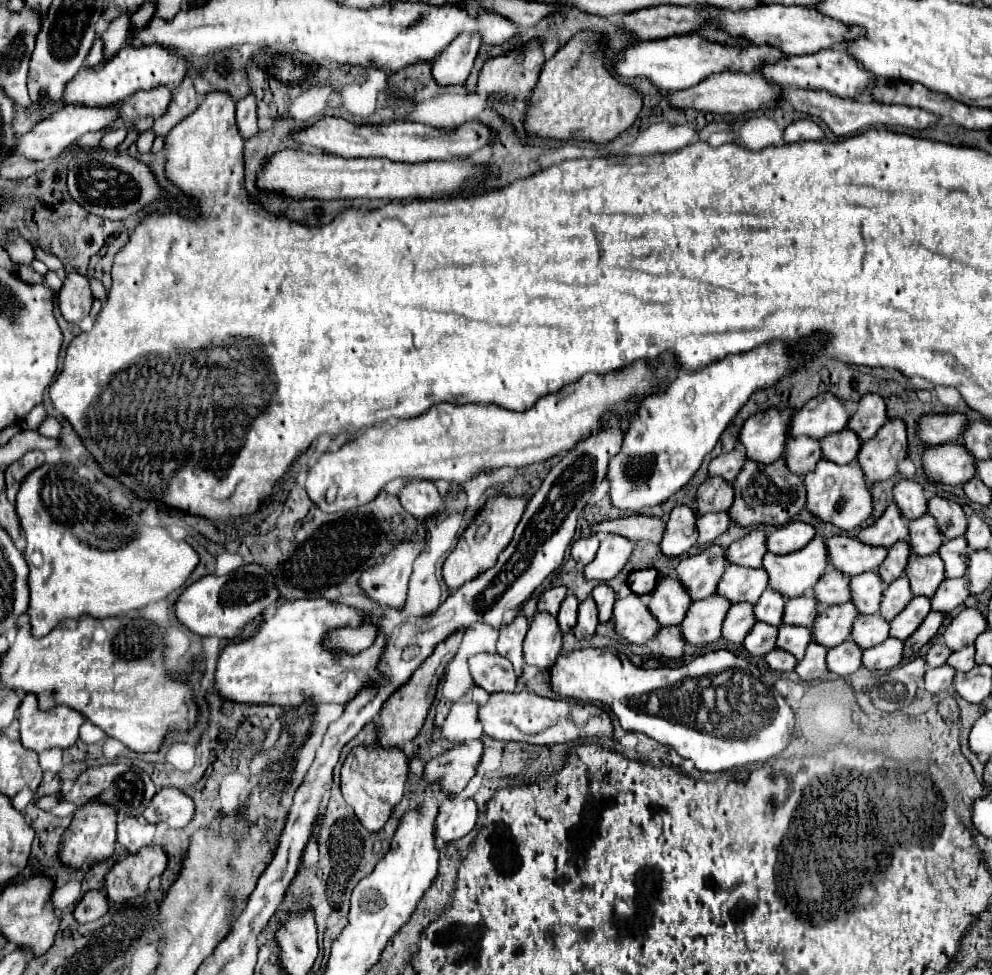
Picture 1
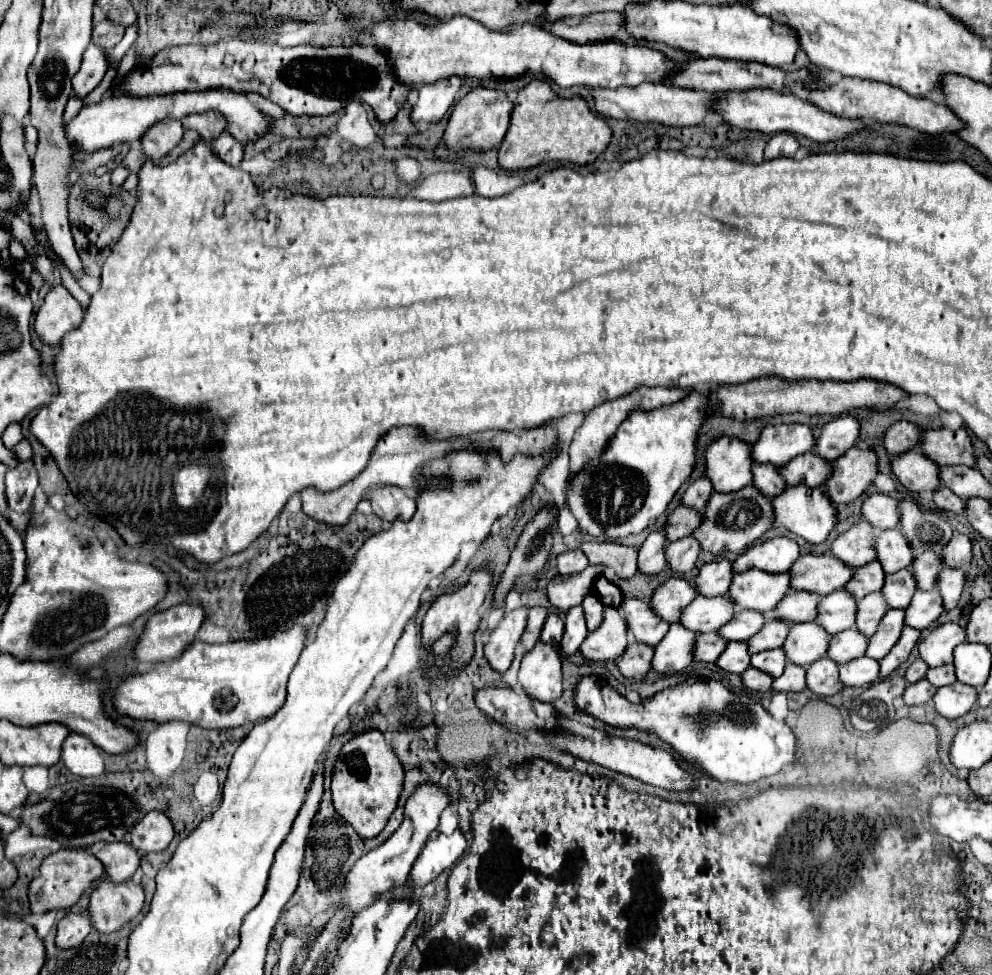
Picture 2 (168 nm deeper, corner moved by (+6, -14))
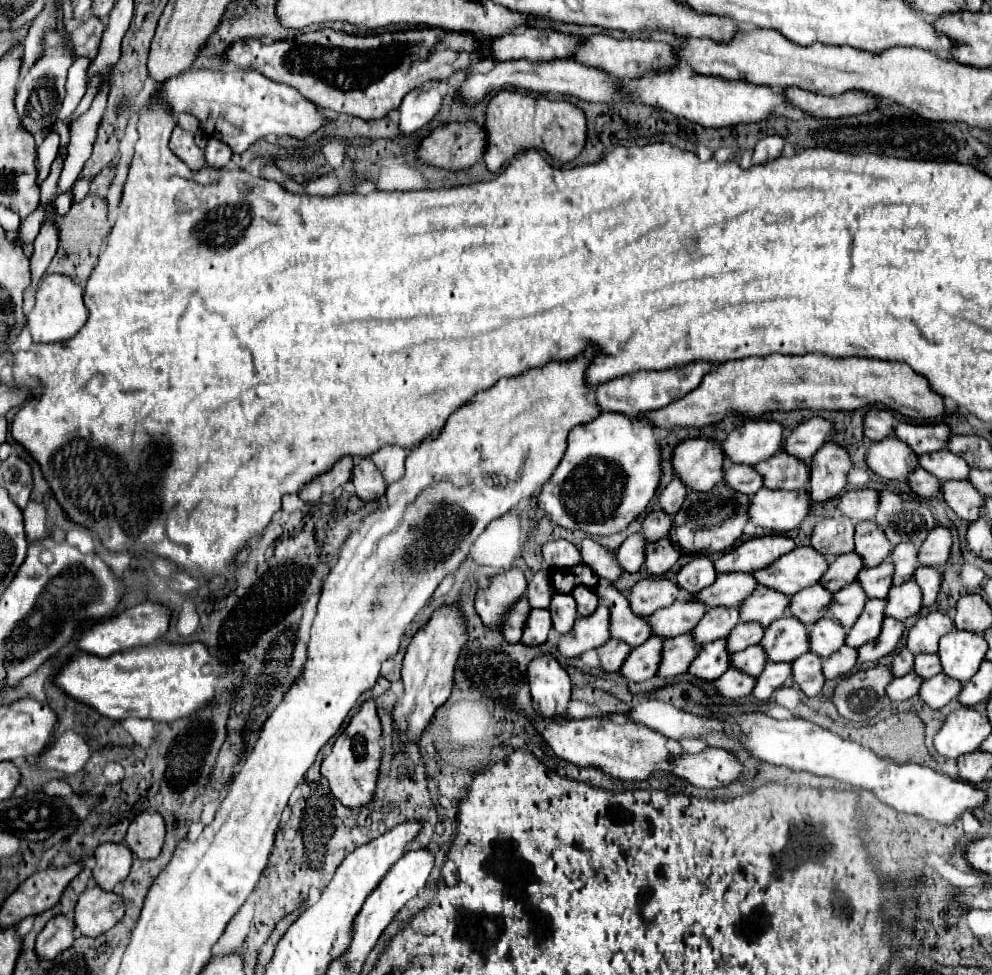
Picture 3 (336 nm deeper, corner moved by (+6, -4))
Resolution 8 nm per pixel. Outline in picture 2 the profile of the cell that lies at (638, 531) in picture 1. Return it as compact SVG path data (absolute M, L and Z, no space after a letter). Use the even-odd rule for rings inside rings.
M584 542L580 546L590 564L614 568L620 578L630 578L638 572L638 546L622 546L616 542Z

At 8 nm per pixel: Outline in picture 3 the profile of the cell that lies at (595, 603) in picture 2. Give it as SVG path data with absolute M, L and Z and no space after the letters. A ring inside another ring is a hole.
M576 586L570 594L576 600L576 608L580 616L590 616L596 610L598 600L596 600L596 594L588 586Z

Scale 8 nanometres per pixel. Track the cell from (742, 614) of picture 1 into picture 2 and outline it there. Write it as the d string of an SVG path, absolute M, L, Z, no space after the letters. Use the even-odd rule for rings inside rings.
M718 632L698 634L698 638L696 638L696 662L716 662L726 646L728 646L728 640L724 640Z

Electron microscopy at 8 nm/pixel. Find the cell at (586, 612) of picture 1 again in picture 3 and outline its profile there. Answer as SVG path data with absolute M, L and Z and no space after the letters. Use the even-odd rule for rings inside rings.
M552 594L550 600L550 616L552 616L552 626L556 632L564 634L572 630L576 616L576 604L570 594Z

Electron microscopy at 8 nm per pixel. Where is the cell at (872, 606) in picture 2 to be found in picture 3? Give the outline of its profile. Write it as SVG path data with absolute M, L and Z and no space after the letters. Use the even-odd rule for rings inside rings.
M852 582L832 594L830 614L848 630L856 622L856 616L860 616L860 608L864 608L864 604L866 604L864 590L856 582Z

